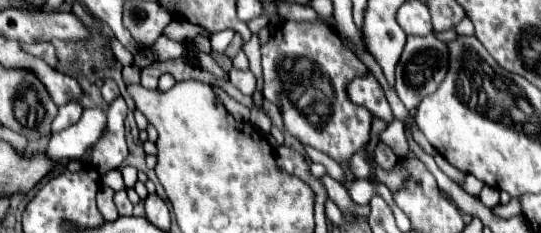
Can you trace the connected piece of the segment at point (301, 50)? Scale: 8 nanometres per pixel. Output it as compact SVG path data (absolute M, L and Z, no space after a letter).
M285 21L285 25L261 45L261 59L265 79L263 95L279 107L285 131L303 145L335 159L341 165L347 183L355 181L349 159L369 141L371 115L367 109L351 103L347 85L353 77L365 75L367 67L343 45L331 27L299 21Z

